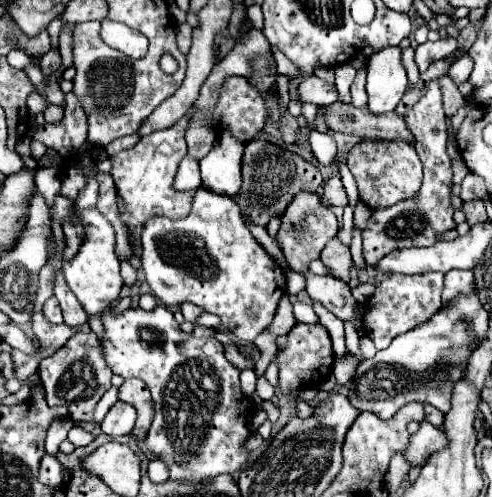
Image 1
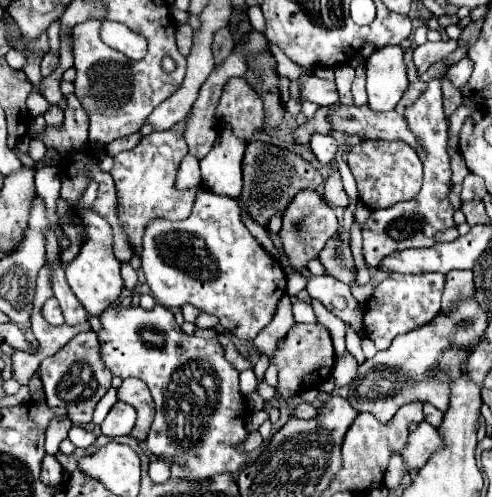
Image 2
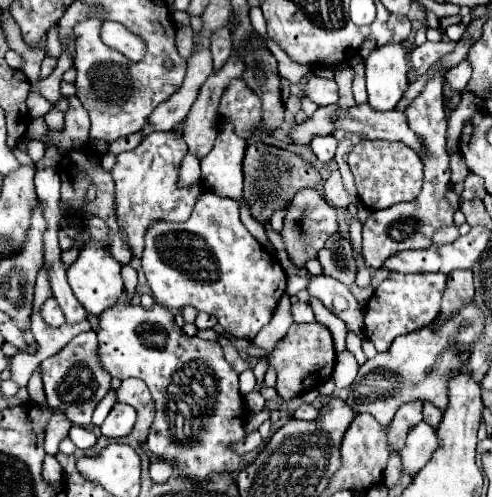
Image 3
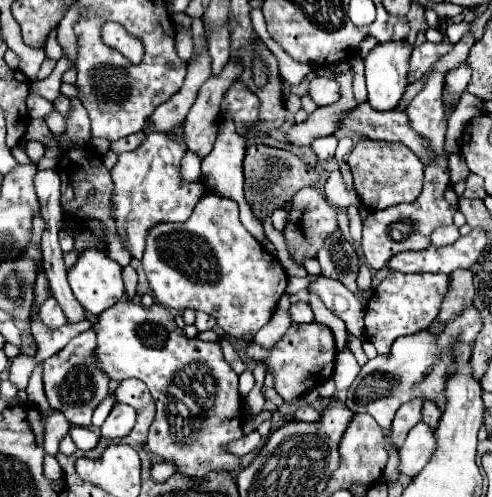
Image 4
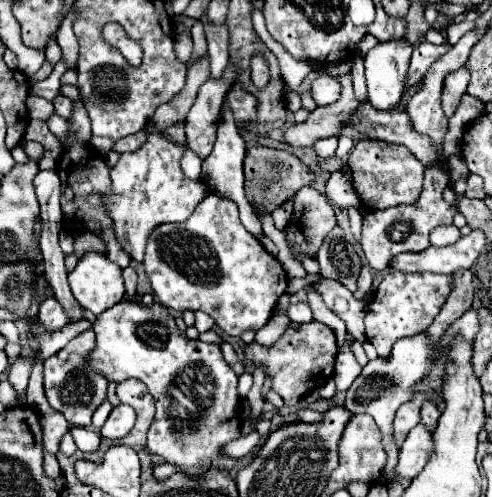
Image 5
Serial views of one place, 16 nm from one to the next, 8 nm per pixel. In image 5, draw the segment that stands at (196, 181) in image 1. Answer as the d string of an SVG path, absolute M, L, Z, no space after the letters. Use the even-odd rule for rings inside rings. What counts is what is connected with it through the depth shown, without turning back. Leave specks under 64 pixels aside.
M186 150L184 156L182 156L182 172L188 180L198 180L200 178L200 158L192 152L192 150Z

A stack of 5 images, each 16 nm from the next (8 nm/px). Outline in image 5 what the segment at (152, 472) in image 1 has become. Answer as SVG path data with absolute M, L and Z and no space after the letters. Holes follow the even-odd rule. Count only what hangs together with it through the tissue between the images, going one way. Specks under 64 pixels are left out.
M168 462L154 466L154 478L156 478L156 480L164 480L164 478L172 476L174 472L178 472L178 466L172 466L172 464L168 464Z

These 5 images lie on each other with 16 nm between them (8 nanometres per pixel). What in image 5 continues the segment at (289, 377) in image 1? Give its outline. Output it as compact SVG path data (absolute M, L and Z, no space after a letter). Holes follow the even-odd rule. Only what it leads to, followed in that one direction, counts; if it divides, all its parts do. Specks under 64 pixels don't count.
M292 322L284 332L284 336L272 348L264 348L256 342L246 346L248 360L264 366L266 374L274 378L272 388L284 398L288 406L296 404L302 396L310 394L314 388L326 384L332 378L336 352L338 348L336 348L334 332L320 322L308 322L308 324Z

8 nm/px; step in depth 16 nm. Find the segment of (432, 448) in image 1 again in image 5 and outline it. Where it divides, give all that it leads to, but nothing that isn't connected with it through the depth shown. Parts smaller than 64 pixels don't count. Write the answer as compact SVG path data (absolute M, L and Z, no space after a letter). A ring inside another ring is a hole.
M418 424L410 430L404 446L400 448L400 464L398 464L398 478L412 480L420 474L424 464L428 462L428 456L432 454L432 430L424 428L424 424Z

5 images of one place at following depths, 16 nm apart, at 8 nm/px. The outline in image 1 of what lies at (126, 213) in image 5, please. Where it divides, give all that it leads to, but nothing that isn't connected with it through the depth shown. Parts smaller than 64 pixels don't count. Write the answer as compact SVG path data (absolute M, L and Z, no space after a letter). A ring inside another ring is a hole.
M194 106L188 110L188 116L184 116L184 120L178 120L172 128L152 132L150 136L140 138L136 146L122 150L110 158L112 160L110 174L114 178L118 196L126 202L128 208L128 218L124 218L124 214L120 218L128 226L132 240L140 240L144 222L154 214L164 214L168 218L182 218L190 212L194 192L176 192L172 188L172 180L176 176L180 160L184 158L184 134L192 116L196 116Z

